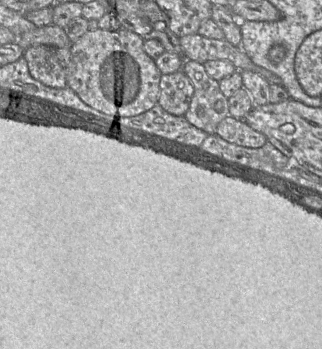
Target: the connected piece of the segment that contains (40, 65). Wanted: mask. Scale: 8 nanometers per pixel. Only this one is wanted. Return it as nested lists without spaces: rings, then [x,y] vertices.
[[[33,45],[24,50],[24,58],[33,78],[49,87],[64,88],[70,53],[70,47]]]

